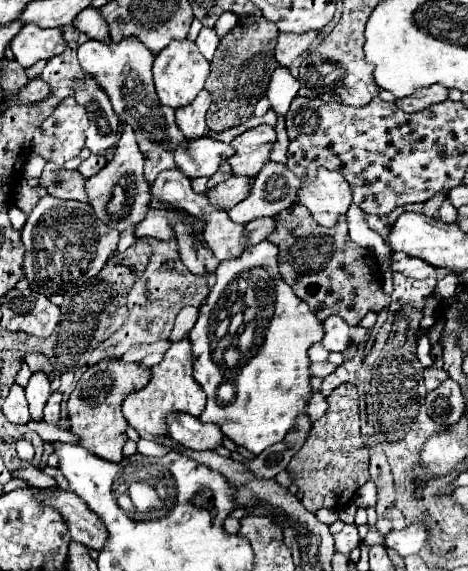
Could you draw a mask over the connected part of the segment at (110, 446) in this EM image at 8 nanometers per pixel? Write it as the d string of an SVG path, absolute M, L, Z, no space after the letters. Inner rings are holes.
M100 360L98 364L90 366L68 398L68 430L78 436L78 446L86 448L96 456L102 456L108 462L120 462L124 458L122 448L128 440L128 422L120 410L122 396L126 396L126 392L146 386L146 380L150 380L150 372L138 364L120 364L120 360Z

